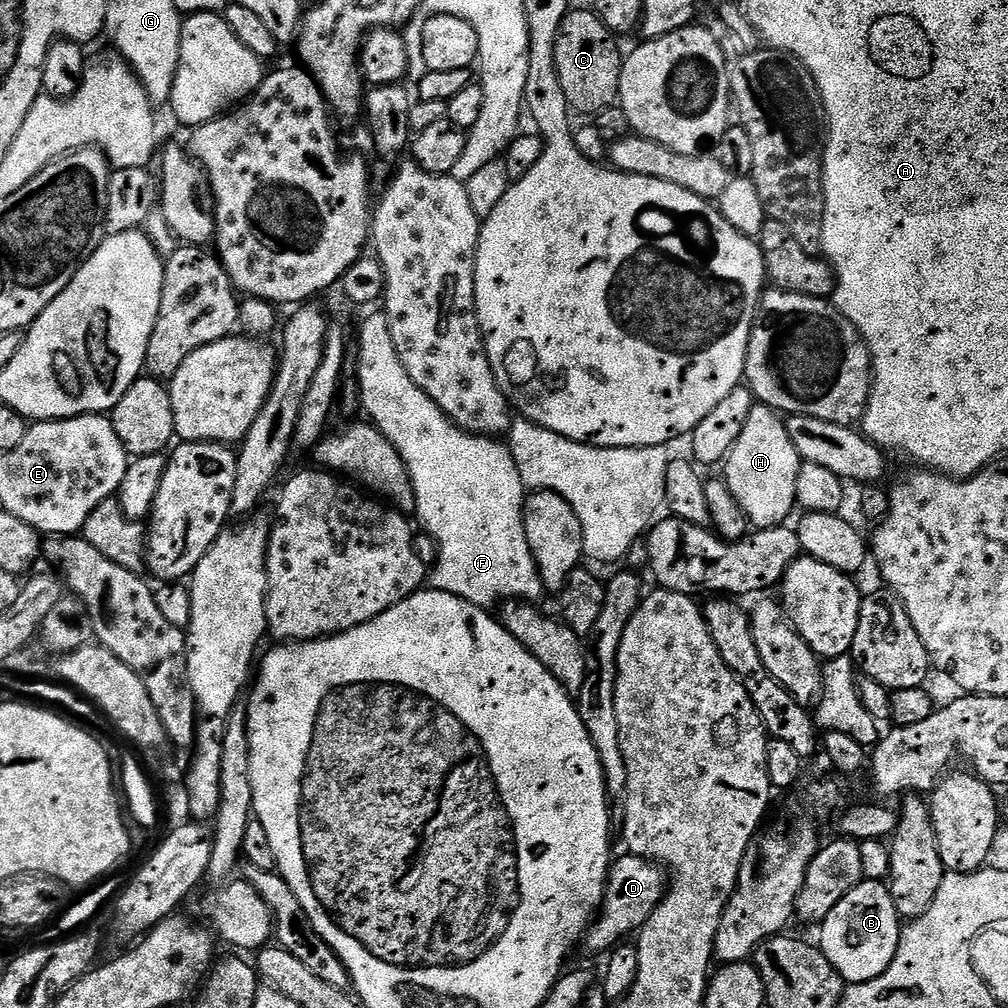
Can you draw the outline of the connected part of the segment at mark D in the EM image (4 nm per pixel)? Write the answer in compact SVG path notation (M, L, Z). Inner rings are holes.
M624 854L621 860L613 859L608 870L608 885L604 888L604 900L582 941L583 947L588 947L592 952L607 953L623 941L620 940L623 936L631 932L632 935L639 933L652 911L660 904L665 891L665 873L652 861L631 854Z

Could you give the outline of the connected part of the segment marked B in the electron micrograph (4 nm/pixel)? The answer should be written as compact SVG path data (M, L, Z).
M863 879L858 886L849 890L846 898L842 898L842 902L838 902L838 906L834 906L834 910L830 910L824 923L819 925L818 947L826 954L826 958L830 958L830 962L836 967L842 979L848 984L861 984L881 976L890 966L890 962L894 962L894 954L900 945L901 931L902 917L894 906L894 898L888 892L887 883Z

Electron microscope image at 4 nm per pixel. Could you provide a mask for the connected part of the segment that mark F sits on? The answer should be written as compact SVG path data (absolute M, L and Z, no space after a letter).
M376 310L373 316L368 316L364 320L364 325L360 328L360 372L358 371L358 404L369 421L376 425L376 429L391 442L398 450L400 457L404 459L404 465L408 467L410 482L414 486L414 498L416 499L415 519L420 519L420 524L432 535L432 540L436 543L436 569L431 569L430 584L438 592L449 592L458 598L462 598L471 604L477 604L479 608L485 610L495 609L495 604L510 600L523 600L525 602L536 602L540 595L545 595L546 589L540 572L536 568L536 563L532 557L530 546L526 542L526 530L524 529L524 502L526 499L526 489L522 478L518 474L518 466L514 466L514 458L510 454L507 443L490 436L474 436L471 432L463 432L456 423L443 412L440 407L418 385L412 381L410 374L402 366L402 362L396 353L394 342L390 338L390 326L388 317L383 311Z

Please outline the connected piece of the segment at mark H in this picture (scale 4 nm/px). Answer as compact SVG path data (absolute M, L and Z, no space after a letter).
M753 403L746 427L722 465L722 479L753 529L779 528L787 521L784 519L797 507L796 487L801 463L794 442L790 442L785 417L770 406Z

